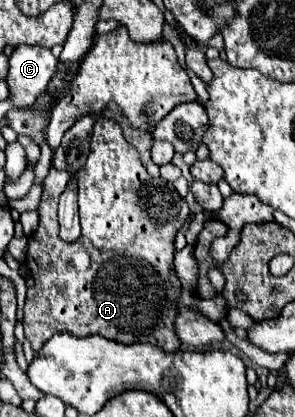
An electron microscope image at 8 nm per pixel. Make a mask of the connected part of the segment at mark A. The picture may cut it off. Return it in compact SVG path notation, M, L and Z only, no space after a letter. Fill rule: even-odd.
M97 116L91 136L91 154L87 164L77 172L79 184L79 218L81 218L81 236L75 242L65 242L59 238L59 222L57 222L57 204L59 196L69 182L69 174L61 170L49 170L43 180L43 196L37 208L39 212L39 228L29 236L29 252L25 258L25 266L35 278L35 286L27 290L25 300L25 336L33 344L33 350L41 348L45 340L49 340L55 332L69 330L77 336L99 334L103 338L121 342L121 344L153 344L163 352L181 350L181 340L175 332L175 318L179 314L179 298L181 298L181 282L175 274L173 256L175 256L175 234L183 226L189 216L189 206L175 192L175 188L165 180L153 180L141 160L139 152L125 142L121 128L115 120ZM75 252L89 254L89 266L79 270L73 264Z

